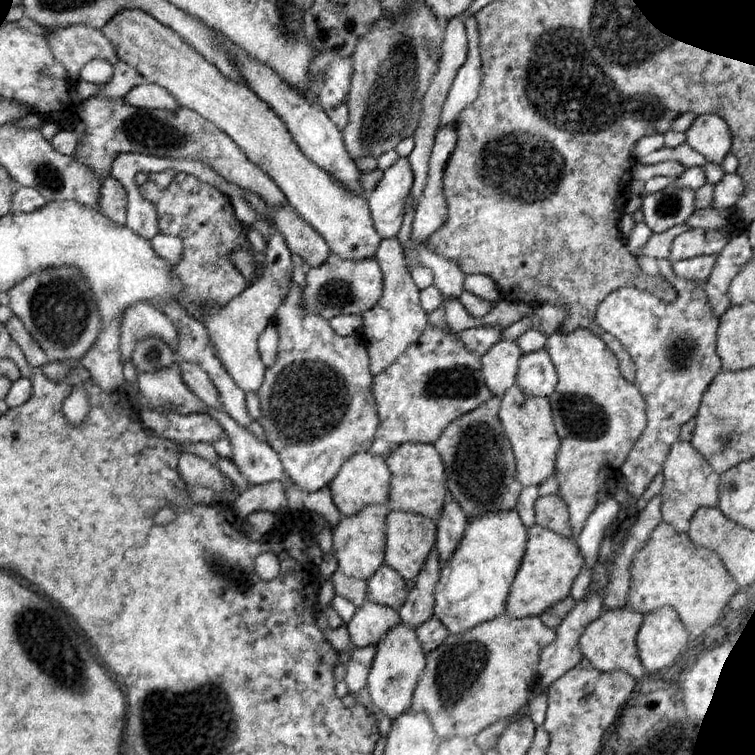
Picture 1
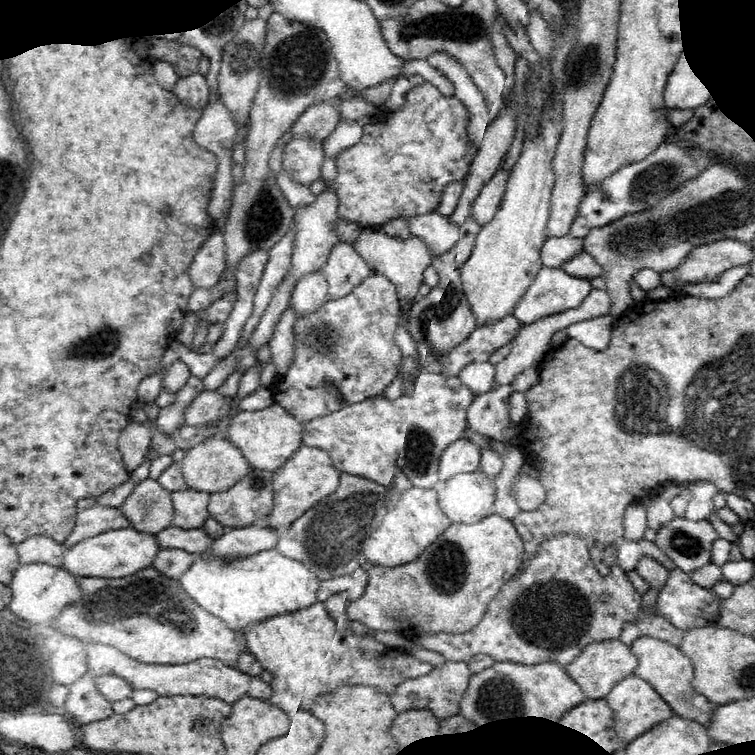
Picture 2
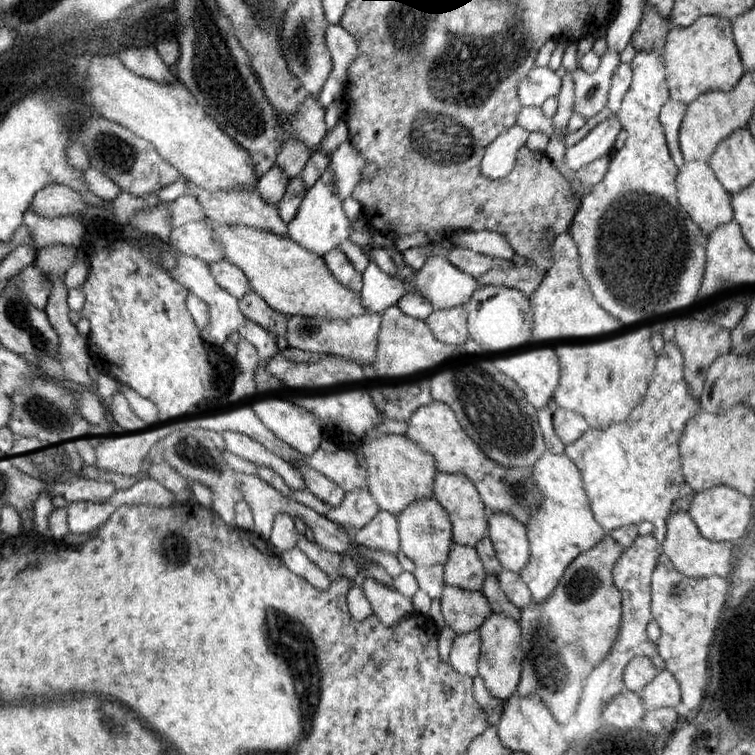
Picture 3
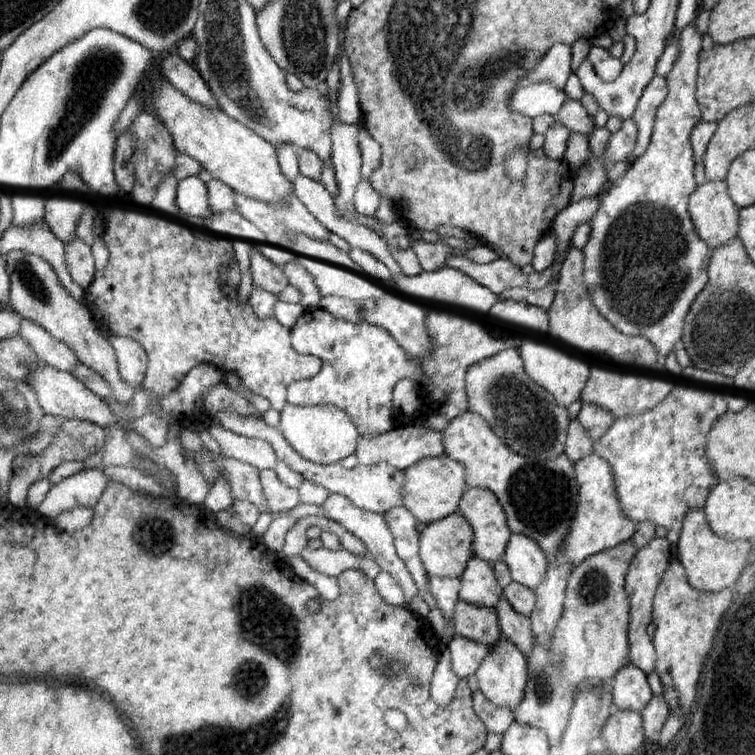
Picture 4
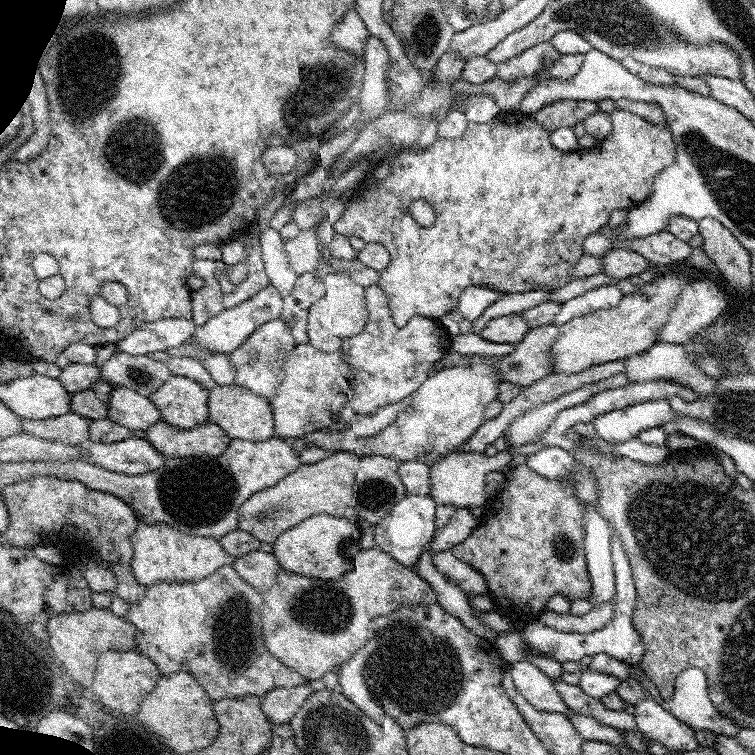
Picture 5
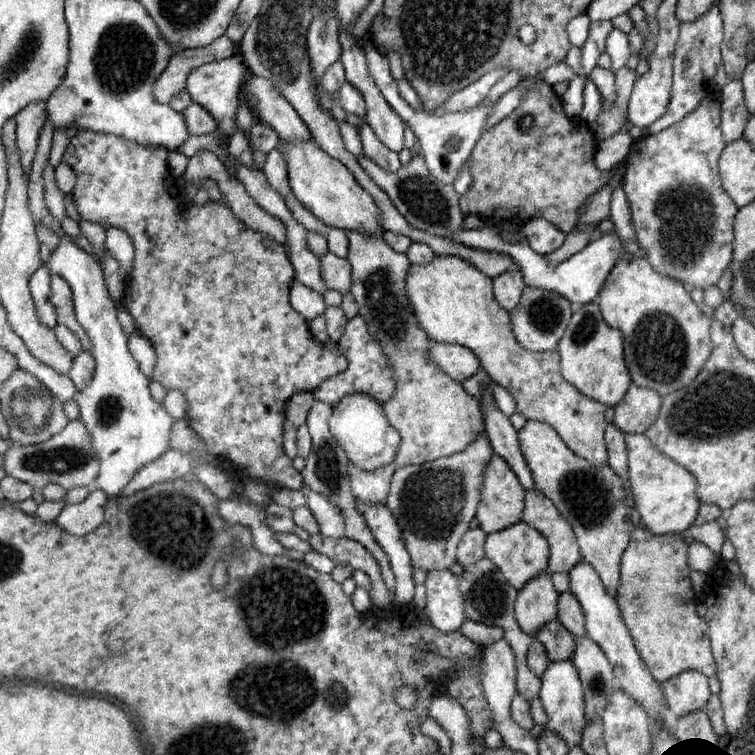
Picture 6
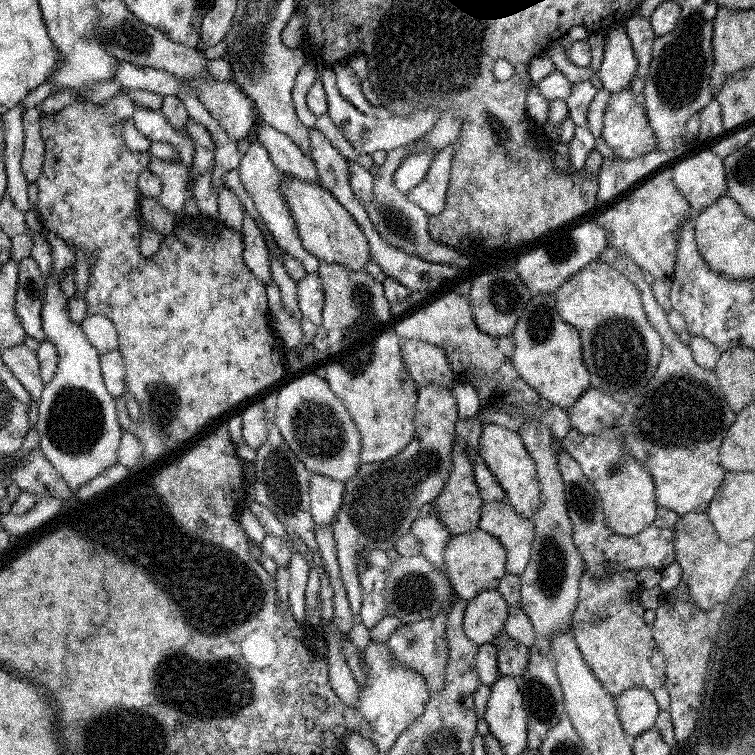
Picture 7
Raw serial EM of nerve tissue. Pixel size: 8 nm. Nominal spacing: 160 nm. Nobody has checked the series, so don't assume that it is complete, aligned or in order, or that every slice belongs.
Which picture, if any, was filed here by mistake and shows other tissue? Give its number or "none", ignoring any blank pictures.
none

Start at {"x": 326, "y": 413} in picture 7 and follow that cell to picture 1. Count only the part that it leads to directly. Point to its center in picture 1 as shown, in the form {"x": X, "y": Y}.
{"x": 235, "y": 329}

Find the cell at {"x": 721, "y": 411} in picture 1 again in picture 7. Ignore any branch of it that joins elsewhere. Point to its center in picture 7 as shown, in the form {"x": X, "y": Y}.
{"x": 733, "y": 246}

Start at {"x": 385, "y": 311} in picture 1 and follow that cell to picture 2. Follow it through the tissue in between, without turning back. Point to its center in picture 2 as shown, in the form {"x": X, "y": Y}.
{"x": 488, "y": 337}

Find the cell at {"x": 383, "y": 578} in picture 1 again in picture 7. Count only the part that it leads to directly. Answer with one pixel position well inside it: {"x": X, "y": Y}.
{"x": 486, "y": 616}

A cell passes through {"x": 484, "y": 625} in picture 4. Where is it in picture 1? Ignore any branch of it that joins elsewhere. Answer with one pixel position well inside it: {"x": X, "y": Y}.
{"x": 370, "y": 622}

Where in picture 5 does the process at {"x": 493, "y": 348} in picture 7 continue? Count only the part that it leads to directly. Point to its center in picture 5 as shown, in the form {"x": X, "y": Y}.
{"x": 445, "y": 410}

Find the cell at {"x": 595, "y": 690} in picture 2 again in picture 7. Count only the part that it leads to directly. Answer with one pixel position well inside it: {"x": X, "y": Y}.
{"x": 699, "y": 175}

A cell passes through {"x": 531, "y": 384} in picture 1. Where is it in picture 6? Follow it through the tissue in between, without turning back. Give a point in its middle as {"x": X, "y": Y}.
{"x": 581, "y": 278}

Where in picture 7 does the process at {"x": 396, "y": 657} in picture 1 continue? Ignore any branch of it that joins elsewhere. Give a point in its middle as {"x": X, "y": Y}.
{"x": 505, "y": 717}

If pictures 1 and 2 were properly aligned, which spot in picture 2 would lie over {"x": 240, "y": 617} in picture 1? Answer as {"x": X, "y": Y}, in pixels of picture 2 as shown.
{"x": 97, "y": 384}

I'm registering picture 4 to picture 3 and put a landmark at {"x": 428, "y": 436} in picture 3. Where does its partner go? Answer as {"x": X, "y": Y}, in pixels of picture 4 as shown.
{"x": 451, "y": 447}

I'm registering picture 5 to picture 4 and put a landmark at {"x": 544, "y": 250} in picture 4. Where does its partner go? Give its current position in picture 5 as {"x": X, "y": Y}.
{"x": 459, "y": 573}

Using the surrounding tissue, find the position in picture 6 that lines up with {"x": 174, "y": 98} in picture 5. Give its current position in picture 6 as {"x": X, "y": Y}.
{"x": 226, "y": 671}

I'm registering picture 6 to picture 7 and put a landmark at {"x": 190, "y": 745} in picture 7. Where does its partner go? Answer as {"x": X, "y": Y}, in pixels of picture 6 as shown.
{"x": 249, "y": 752}

